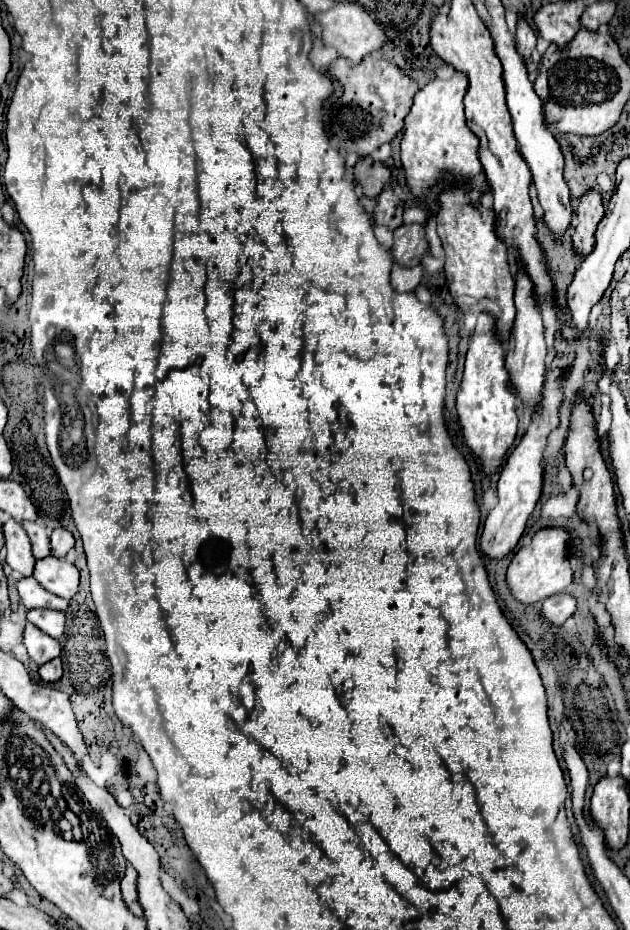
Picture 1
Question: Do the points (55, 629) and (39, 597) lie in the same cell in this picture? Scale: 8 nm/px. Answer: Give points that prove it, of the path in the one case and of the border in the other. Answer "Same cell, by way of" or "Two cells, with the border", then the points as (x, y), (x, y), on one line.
Two cells, with the border (28, 611), (34, 609), (48, 608), (51, 610), (64, 612)

